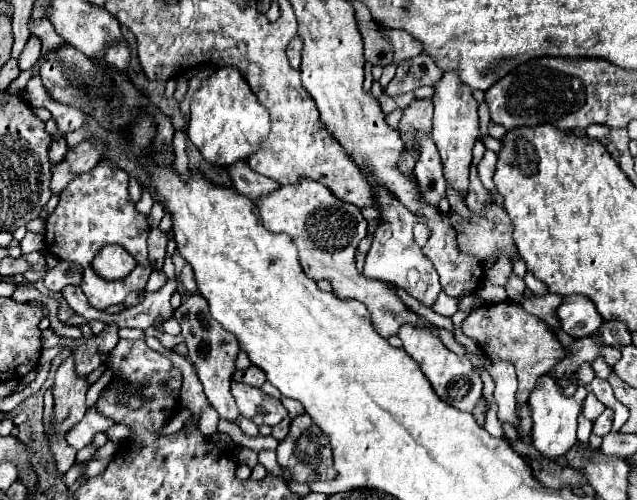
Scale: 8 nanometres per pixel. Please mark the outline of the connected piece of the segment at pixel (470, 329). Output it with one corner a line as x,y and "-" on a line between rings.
511,301
499,303
499,305
489,305
489,307
479,307
479,309
471,311
465,317
461,331
469,339
473,339
479,349
487,347
487,353
483,353
485,357
509,361
515,367
517,379
519,379
519,389
517,389
515,397
517,397
519,407
527,403
527,397
529,397
529,391
533,389
535,379
541,373
551,371
565,357
565,349
563,349
561,341
557,339
557,335
553,333
553,329

